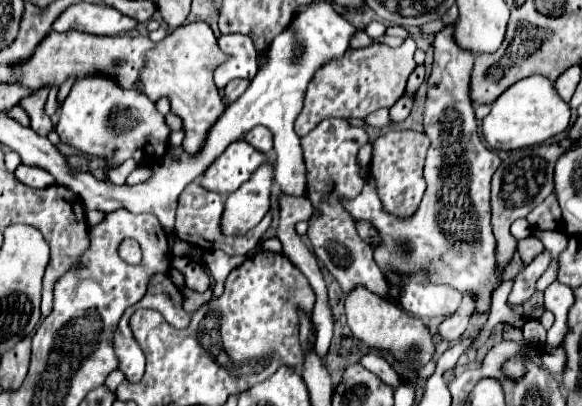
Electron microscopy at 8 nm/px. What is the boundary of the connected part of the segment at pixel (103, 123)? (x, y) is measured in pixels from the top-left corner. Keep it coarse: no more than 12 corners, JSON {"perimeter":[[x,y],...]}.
{"perimeter":[[101,75],[73,85],[55,131],[121,165],[165,153],[155,103]]}

